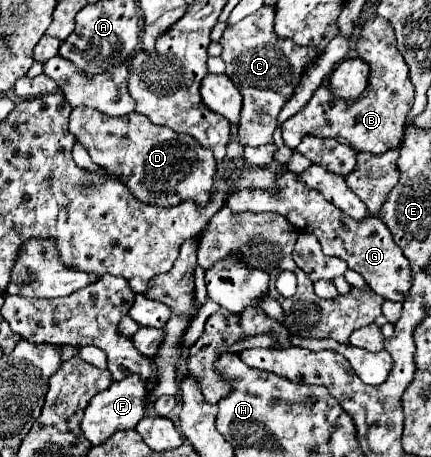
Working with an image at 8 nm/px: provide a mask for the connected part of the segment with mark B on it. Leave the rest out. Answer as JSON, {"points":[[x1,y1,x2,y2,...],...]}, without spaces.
{"points":[[384,18,366,20,360,30,356,50,358,56,370,64,370,80,362,96,354,102,342,102,330,94,328,82,318,86,310,102,282,124,282,138,288,148,296,148,308,134,318,138,334,138,348,144,356,152,370,154,384,154,390,148,402,146,404,120,414,102,414,86,408,78,408,66,396,48,392,26]]}

